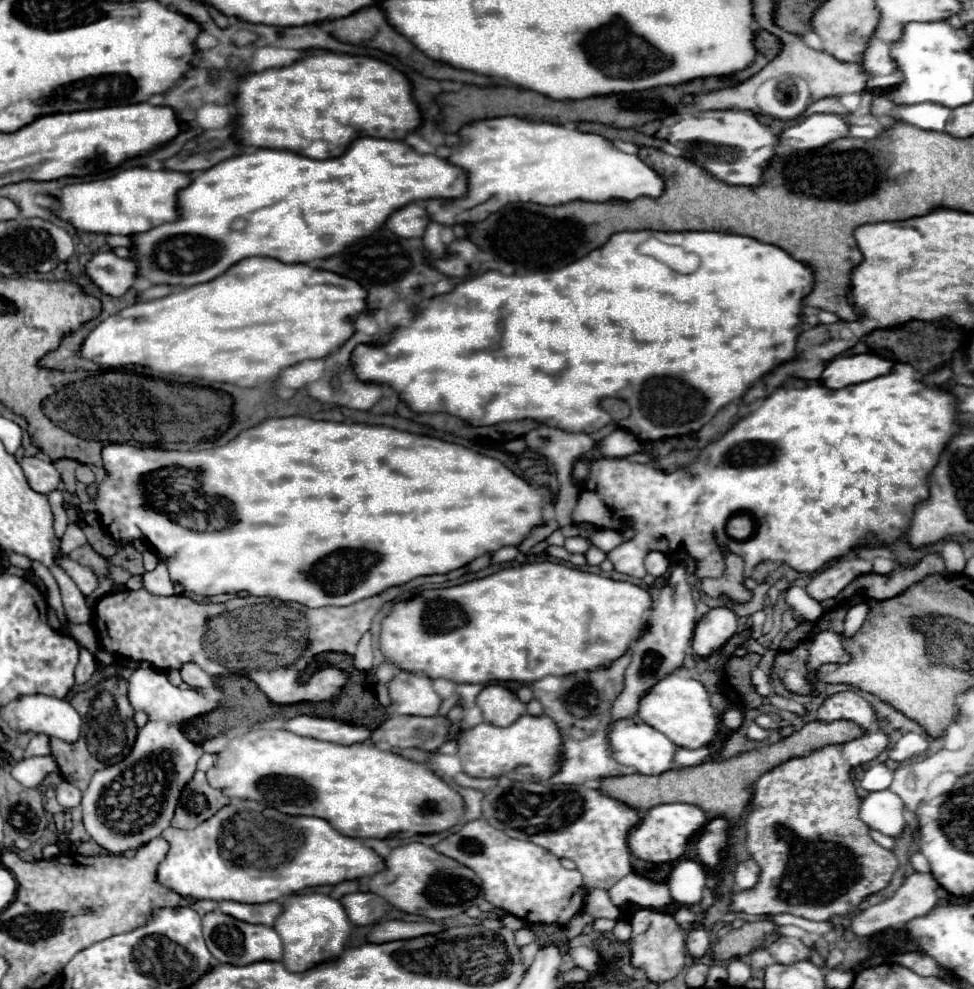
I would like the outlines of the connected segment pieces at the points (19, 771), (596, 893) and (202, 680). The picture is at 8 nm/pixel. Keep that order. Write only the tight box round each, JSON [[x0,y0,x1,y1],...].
[[11,756,57,788],[583,890,621,918],[181,662,215,688]]

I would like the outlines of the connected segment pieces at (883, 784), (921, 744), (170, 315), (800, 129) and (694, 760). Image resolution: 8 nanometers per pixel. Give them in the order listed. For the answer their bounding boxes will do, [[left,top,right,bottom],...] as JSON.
[[861,764,893,792],[887,732,927,762],[79,258,365,388],[779,114,849,150],[673,746,711,766]]

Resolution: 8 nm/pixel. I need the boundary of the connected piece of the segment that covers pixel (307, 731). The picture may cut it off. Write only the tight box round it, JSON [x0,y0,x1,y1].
[281,714,371,744]

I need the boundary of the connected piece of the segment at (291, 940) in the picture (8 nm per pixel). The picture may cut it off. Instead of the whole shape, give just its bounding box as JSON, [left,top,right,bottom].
[273,892,351,972]

